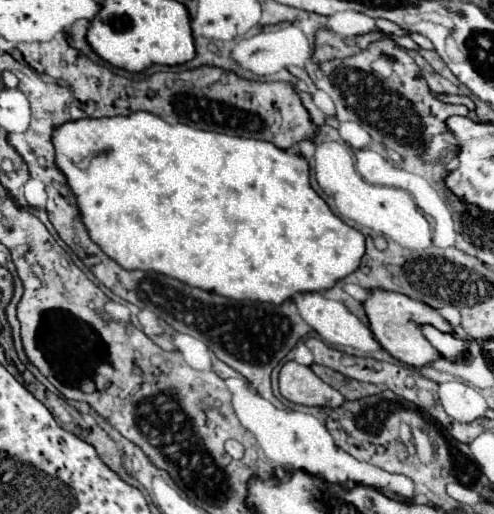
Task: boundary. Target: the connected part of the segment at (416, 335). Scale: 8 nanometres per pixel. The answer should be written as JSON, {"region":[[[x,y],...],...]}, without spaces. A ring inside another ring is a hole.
{"region":[[[371,290],[371,298],[365,300],[365,312],[367,312],[369,320],[371,320],[371,332],[379,340],[381,348],[387,350],[393,358],[401,360],[403,364],[409,364],[409,366],[415,366],[415,368],[423,368],[423,366],[427,366],[427,364],[441,358],[441,354],[423,336],[421,326],[431,324],[439,332],[455,334],[455,326],[449,324],[435,308],[431,308],[431,306],[423,304],[423,302],[411,300],[409,296],[395,294],[395,292]]]}

